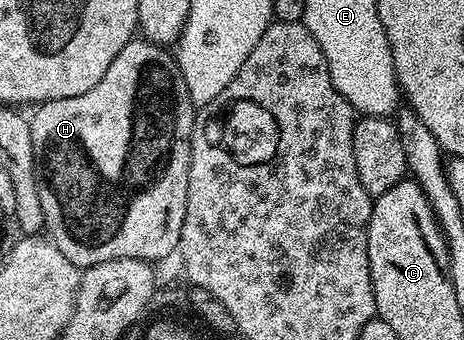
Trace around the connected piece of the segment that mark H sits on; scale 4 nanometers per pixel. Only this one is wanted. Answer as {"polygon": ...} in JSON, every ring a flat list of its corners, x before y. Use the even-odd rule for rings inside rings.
{"polygon":[[132,39,128,45,121,47,117,59,109,63,109,71,101,75,101,83,97,83,97,87,89,87,85,95,73,95,69,99,53,99,36,104,34,109,35,114,30,114,29,120,33,135,35,172,39,179,43,224,46,236,51,244,58,247,61,255,65,255,69,263,86,267,105,263,109,259,141,259,158,263,162,257,167,257,170,253,174,254,178,250,181,227,185,223,189,167,191,166,191,139,195,132,197,112,197,107,191,102,189,87,185,87,185,79,181,75,174,52,170,48,155,45,146,39]]}

